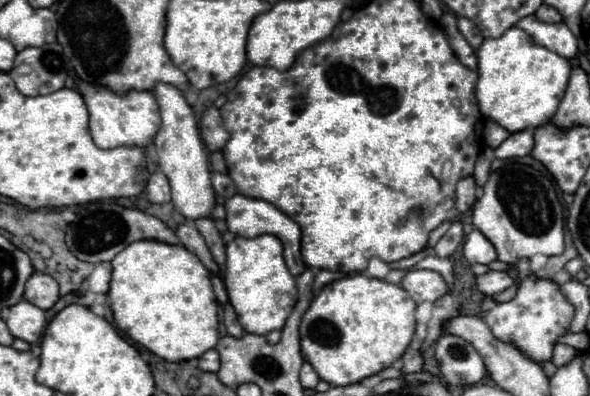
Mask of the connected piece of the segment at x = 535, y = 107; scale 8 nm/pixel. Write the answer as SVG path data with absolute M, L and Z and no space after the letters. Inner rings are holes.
M511 27L501 37L485 39L477 49L477 61L479 81L475 95L485 117L511 133L535 129L551 121L571 73L571 63L565 57L537 45L523 29Z

